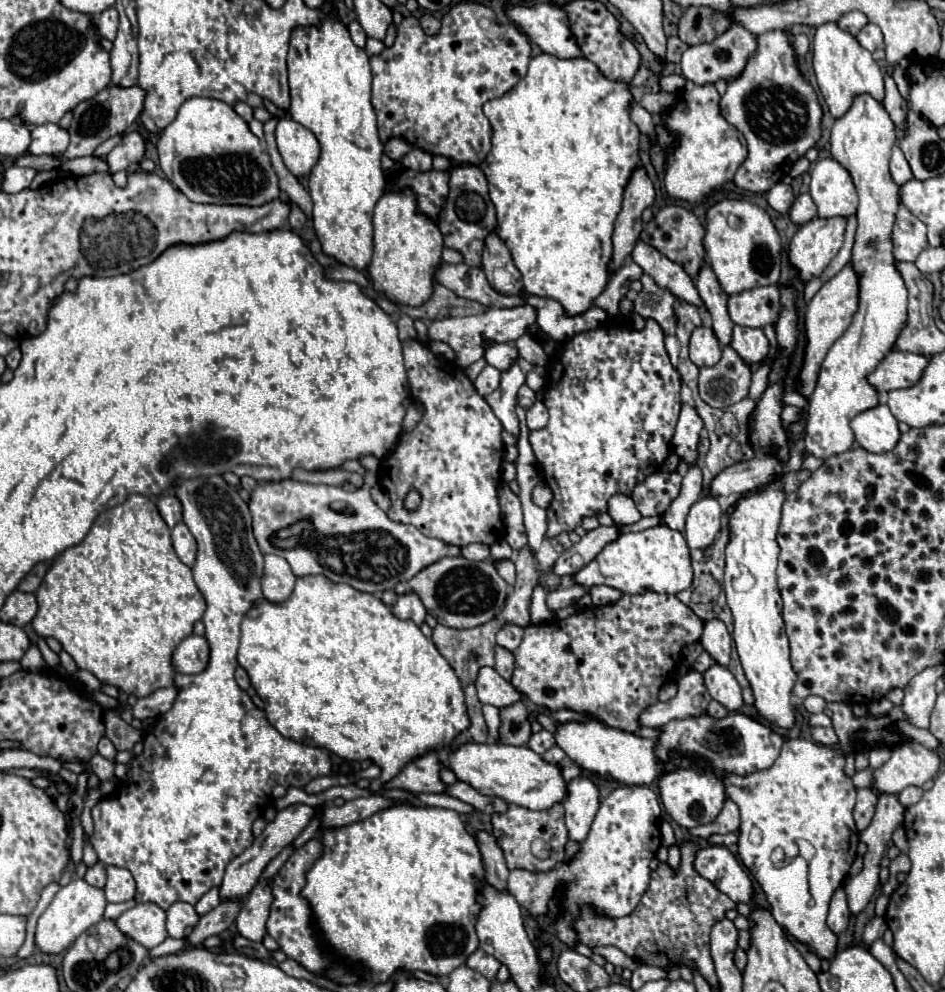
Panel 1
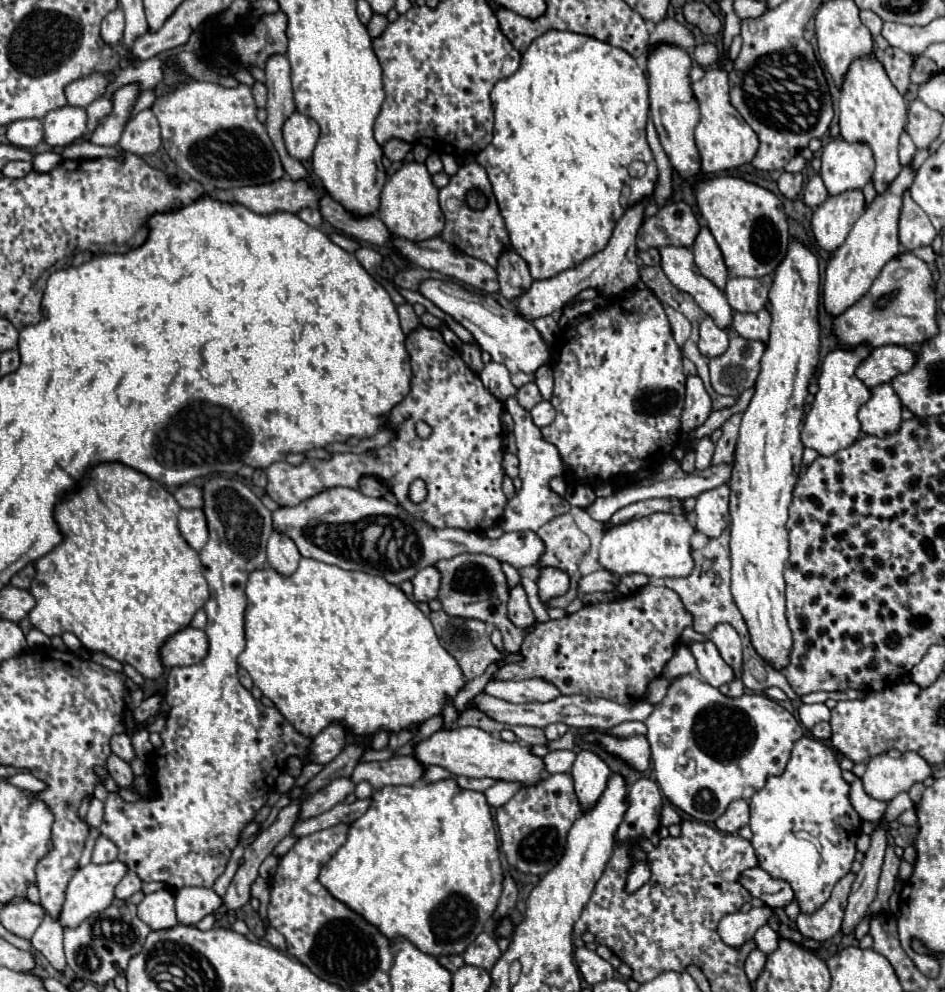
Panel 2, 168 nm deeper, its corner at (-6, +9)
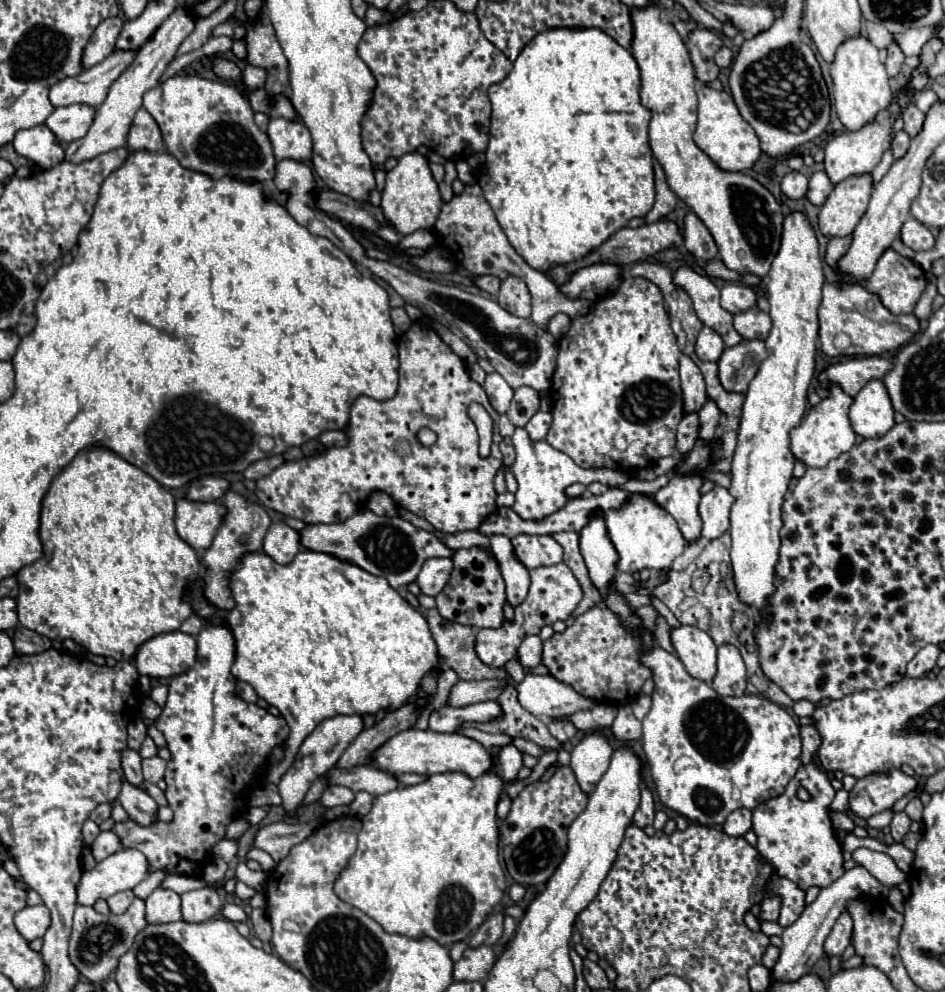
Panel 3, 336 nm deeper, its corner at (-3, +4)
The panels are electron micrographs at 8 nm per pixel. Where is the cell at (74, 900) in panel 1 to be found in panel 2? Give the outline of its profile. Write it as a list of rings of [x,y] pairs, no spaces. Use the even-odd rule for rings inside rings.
[[[113,861],[109,865],[93,865],[89,863],[87,867],[81,867],[69,881],[67,891],[65,891],[65,903],[63,909],[59,913],[59,923],[63,929],[75,929],[79,927],[87,917],[91,917],[93,913],[99,913],[103,909],[107,909],[113,901],[113,891],[117,887],[117,883],[121,881],[121,877],[127,873],[127,867],[121,861]]]

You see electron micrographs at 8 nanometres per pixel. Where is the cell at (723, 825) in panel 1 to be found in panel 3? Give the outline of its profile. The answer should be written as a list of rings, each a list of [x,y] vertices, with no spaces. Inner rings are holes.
[[[738,808],[738,810],[734,810],[728,818],[726,818],[726,822],[722,824],[722,828],[724,828],[724,832],[728,834],[728,836],[744,836],[748,830],[752,830],[752,812],[748,810],[748,808]]]

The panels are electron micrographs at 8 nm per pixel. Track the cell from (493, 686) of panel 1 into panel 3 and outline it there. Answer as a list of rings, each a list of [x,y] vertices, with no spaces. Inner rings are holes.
[[[526,672],[526,678],[518,688],[518,700],[522,706],[540,718],[562,718],[580,710],[592,710],[596,700],[578,694],[572,686],[556,680],[554,676],[538,676]]]

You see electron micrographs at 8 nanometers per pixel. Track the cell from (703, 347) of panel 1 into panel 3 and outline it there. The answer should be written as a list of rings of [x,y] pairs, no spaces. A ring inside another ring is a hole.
[[[704,326],[696,340],[696,356],[700,360],[716,362],[722,356],[722,352],[724,352],[724,342],[722,342],[720,334],[716,334],[712,328]]]

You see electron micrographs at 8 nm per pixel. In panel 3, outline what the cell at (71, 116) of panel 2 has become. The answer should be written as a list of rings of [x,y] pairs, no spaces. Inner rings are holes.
[[[72,104],[66,108],[56,108],[48,120],[46,126],[58,136],[60,142],[70,144],[82,136],[86,136],[92,120],[94,120],[94,108],[88,104]]]

